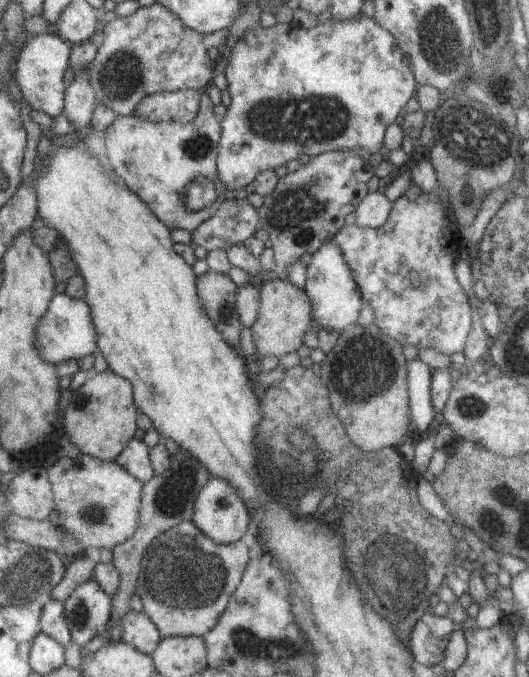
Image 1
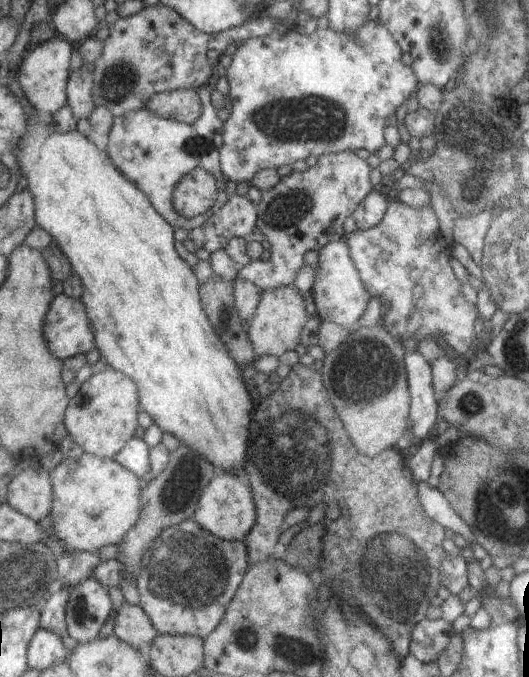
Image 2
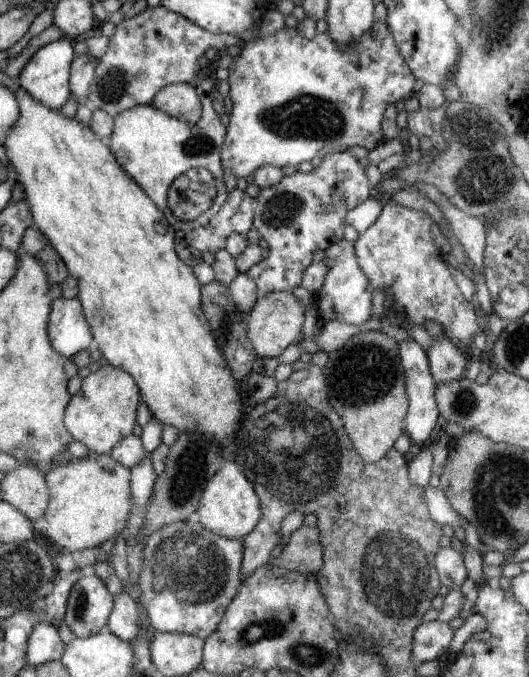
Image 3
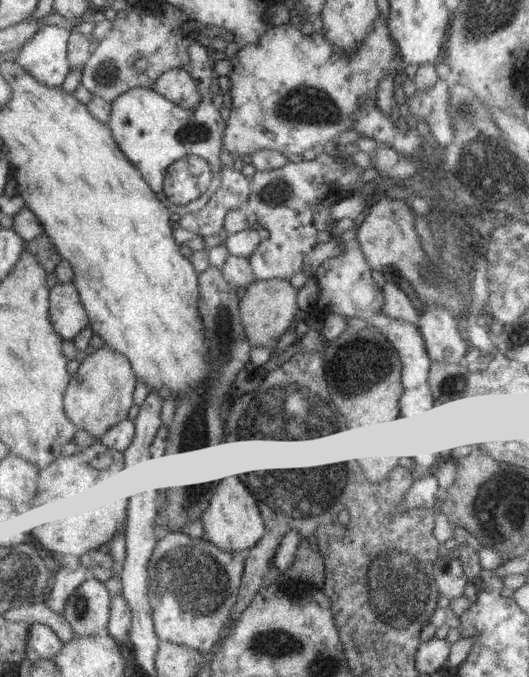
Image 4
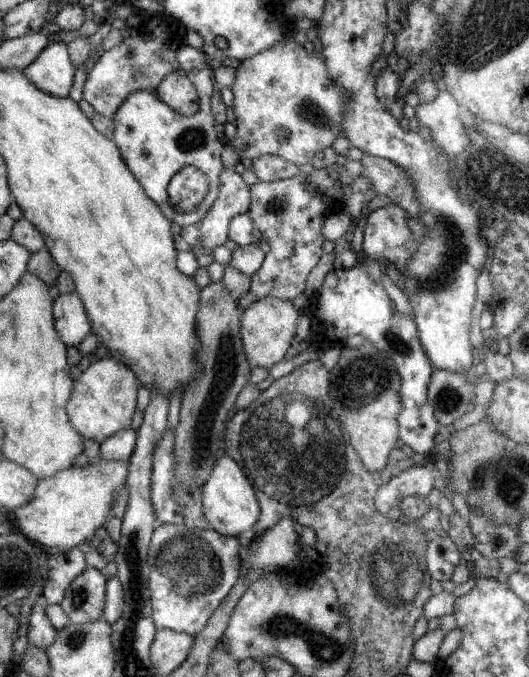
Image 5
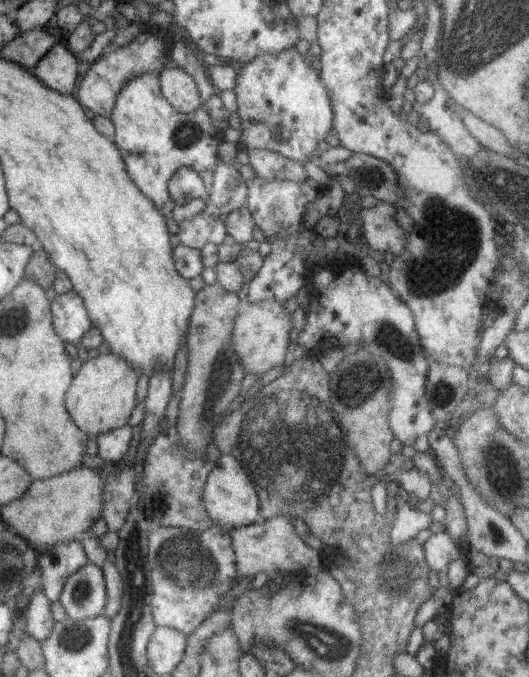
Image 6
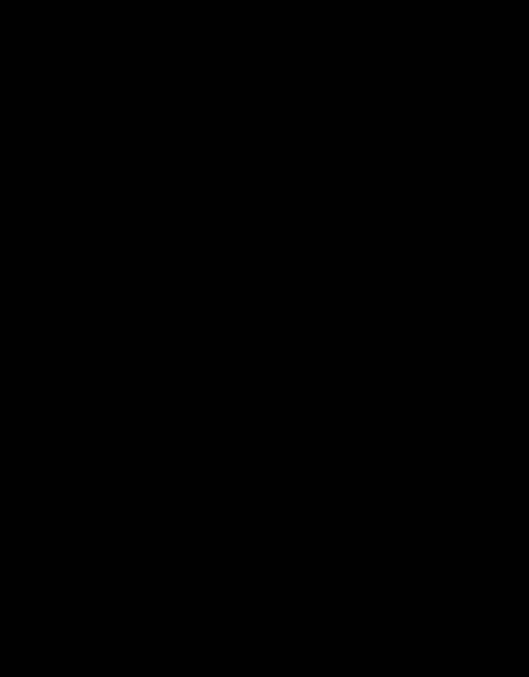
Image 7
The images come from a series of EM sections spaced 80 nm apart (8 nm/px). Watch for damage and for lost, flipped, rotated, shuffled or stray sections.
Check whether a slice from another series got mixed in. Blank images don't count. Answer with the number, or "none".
none

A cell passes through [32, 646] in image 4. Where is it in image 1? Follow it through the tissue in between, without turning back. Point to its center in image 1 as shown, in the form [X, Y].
[48, 655]

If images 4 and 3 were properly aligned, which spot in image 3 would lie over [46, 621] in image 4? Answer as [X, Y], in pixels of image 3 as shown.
[45, 616]

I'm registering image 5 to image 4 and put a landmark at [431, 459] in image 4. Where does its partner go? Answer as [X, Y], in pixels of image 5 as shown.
[427, 439]

